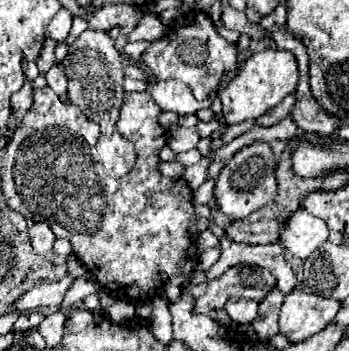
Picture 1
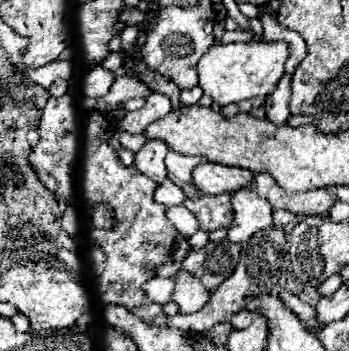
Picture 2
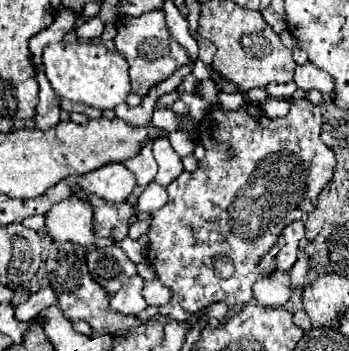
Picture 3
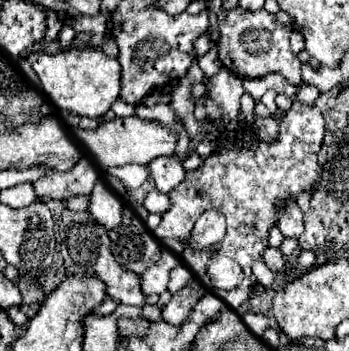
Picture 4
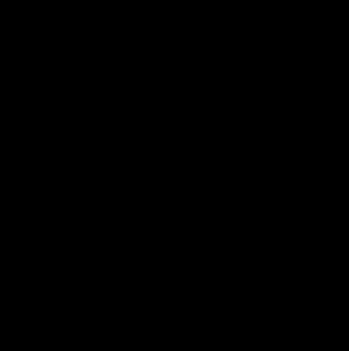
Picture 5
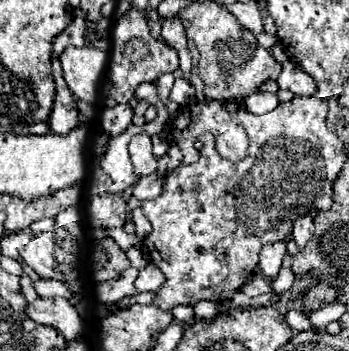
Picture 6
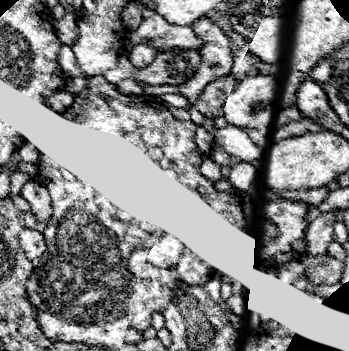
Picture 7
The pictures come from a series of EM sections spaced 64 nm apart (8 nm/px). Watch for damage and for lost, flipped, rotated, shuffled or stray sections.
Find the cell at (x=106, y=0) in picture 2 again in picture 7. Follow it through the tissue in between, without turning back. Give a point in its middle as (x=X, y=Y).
(x=197, y=327)

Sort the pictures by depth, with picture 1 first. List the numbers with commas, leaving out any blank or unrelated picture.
1, 7, 6, 3, 2, 4

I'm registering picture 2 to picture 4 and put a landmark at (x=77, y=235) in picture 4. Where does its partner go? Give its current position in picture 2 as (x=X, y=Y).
(x=269, y=245)

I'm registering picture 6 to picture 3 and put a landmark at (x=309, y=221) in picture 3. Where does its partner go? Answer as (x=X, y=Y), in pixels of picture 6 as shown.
(x=318, y=211)

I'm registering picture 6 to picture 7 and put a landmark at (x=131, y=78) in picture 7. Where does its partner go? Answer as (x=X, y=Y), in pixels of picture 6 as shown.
(x=136, y=283)

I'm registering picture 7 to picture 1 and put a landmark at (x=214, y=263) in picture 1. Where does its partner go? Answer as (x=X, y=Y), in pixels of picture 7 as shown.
(x=168, y=92)

